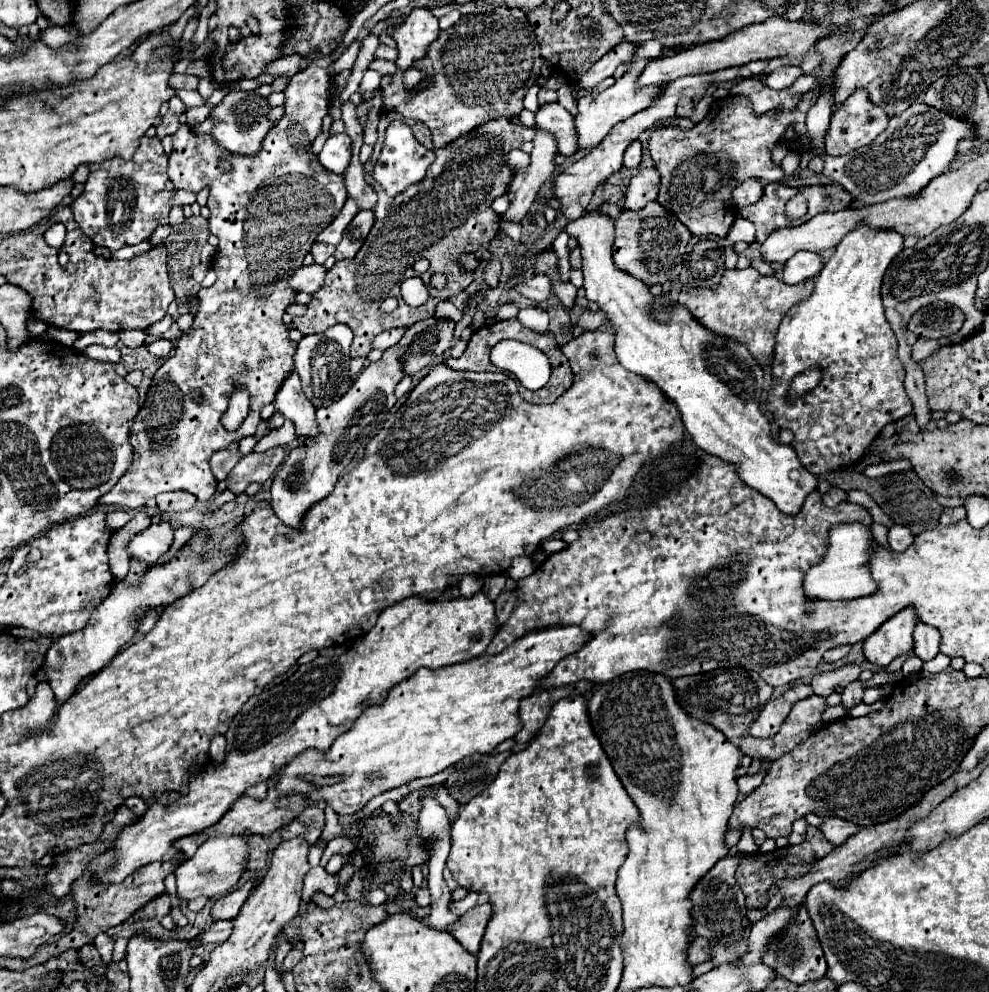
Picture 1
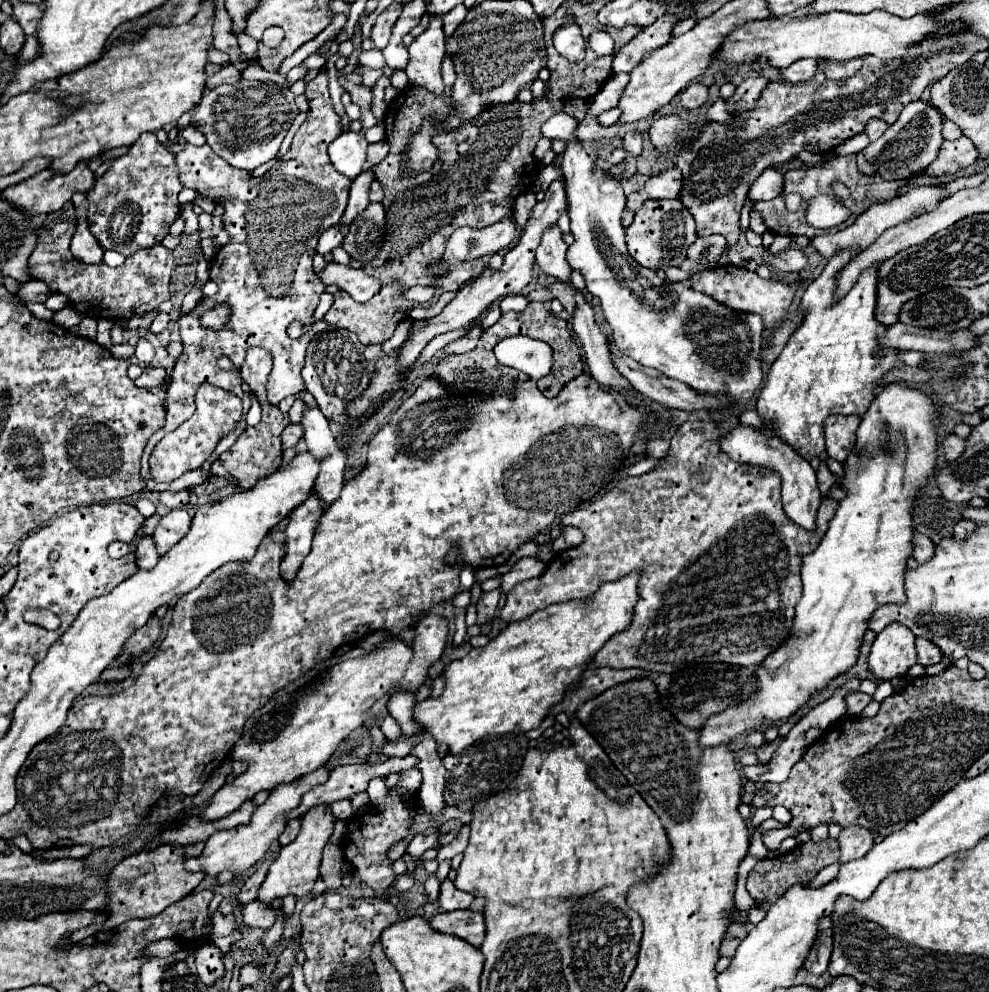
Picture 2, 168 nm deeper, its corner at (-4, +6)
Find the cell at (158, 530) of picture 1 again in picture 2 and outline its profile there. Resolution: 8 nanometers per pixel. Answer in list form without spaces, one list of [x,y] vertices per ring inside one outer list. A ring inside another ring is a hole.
[[[181,507],[181,509],[173,509],[169,515],[165,515],[161,519],[161,523],[155,529],[153,541],[157,547],[159,555],[165,555],[173,545],[177,545],[191,529],[191,515]]]

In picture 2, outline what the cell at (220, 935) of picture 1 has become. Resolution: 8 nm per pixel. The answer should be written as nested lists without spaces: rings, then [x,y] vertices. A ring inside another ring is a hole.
[[[251,901],[251,903],[245,905],[241,919],[243,919],[243,923],[245,923],[247,927],[269,929],[269,927],[275,923],[277,915],[273,913],[273,907],[265,905],[265,903],[259,903],[259,901]]]

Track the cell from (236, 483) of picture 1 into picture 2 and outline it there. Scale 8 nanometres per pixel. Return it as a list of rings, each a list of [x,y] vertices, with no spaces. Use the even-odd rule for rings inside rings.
[[[297,423],[297,425],[287,425],[285,431],[283,431],[283,449],[287,447],[295,447],[297,441],[303,437],[303,425]]]

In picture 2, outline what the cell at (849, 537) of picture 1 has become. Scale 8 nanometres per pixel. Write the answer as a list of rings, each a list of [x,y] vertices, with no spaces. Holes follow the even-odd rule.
[[[889,383],[877,393],[875,401],[861,417],[861,425],[857,429],[857,447],[845,461],[841,489],[845,489],[847,495],[839,501],[839,507],[819,547],[803,557],[803,597],[795,607],[791,635],[759,663],[755,671],[757,689],[753,691],[751,701],[745,701],[747,705],[731,705],[721,713],[711,715],[705,725],[699,727],[699,747],[729,745],[745,733],[791,719],[809,703],[815,693],[823,691],[831,679],[847,673],[857,663],[867,631],[867,621],[871,619],[873,611],[887,603],[907,603],[903,583],[907,573],[907,559],[913,555],[913,505],[915,497],[919,497],[919,493],[927,487],[929,477],[935,473],[939,423],[941,415],[937,403],[919,387]]]

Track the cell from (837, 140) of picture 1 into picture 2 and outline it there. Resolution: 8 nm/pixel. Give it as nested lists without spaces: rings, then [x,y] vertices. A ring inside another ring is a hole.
[[[875,119],[875,121],[869,121],[869,123],[867,123],[865,133],[869,135],[871,141],[875,141],[875,139],[879,139],[879,137],[887,131],[887,127],[889,127],[889,125],[887,125],[883,119]]]

